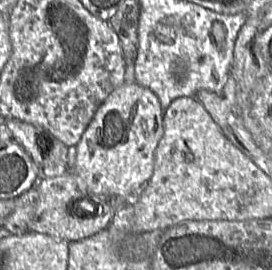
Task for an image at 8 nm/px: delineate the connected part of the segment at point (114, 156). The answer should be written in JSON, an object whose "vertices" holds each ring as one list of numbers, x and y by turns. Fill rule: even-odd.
{"vertices":[[137,82,116,88,96,111,77,144,73,171,88,190,90,199,80,201,83,216,94,216,103,207,103,200,132,198,145,186,153,174,154,155,164,133,163,110,157,95]]}

